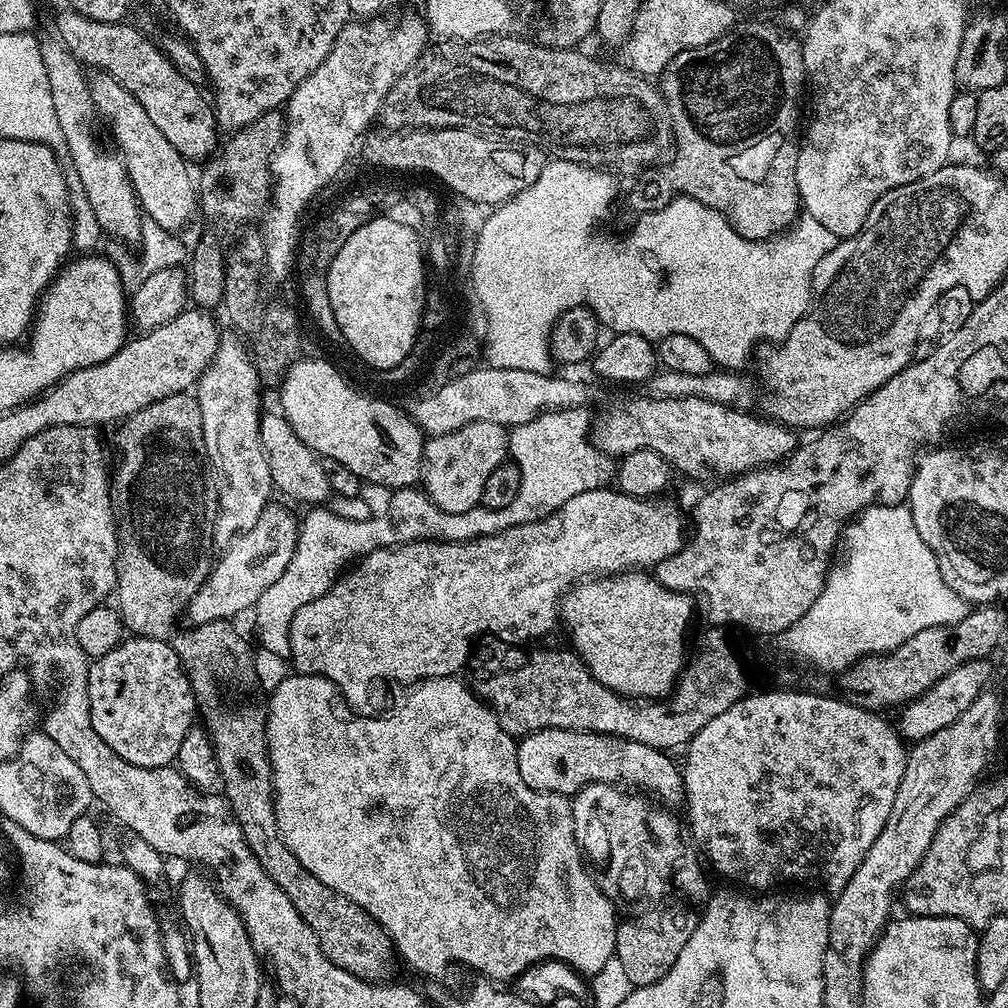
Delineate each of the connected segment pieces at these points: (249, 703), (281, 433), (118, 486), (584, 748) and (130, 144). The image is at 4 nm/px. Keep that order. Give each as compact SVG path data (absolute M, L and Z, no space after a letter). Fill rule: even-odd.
M215 620L212 624L197 624L191 630L192 632L176 632L170 636L172 649L178 654L180 665L184 667L184 673L188 676L188 681L192 683L192 692L196 695L198 705L198 716L202 721L202 727L207 732L209 740L213 746L214 758L217 760L218 770L221 772L223 780L222 795L227 800L228 805L232 808L232 816L240 823L242 834L246 838L246 846L250 846L250 850L254 850L254 858L258 858L258 862L262 862L262 870L266 870L266 874L270 874L270 878L274 878L274 882L282 890L282 894L286 894L286 898L290 898L290 902L294 902L294 910L298 910L298 914L306 922L306 926L310 926L310 930L314 930L314 934L318 938L321 950L326 954L326 958L330 962L334 962L334 966L338 966L342 970L346 970L350 974L354 974L363 980L371 980L373 982L384 982L389 979L388 976L392 972L392 956L394 960L394 949L392 947L392 939L384 933L384 929L379 926L368 926L364 932L364 924L368 920L368 915L354 902L350 902L350 898L346 898L342 894L338 894L334 890L330 890L330 886L326 886L326 882L318 882L318 878L314 878L314 874L310 874L306 870L306 866L302 866L302 862L298 862L298 858L294 858L294 854L290 850L290 846L286 846L286 842L282 838L282 834L278 830L276 822L276 801L272 799L272 767L268 761L268 740L264 736L264 722L266 719L265 709L256 701L256 660L252 657L252 648L236 633L235 623L228 620Z
M276 410L265 411L260 418L260 441L262 450L266 454L266 462L270 466L270 478L273 489L284 496L293 496L300 504L305 506L320 506L333 495L330 482L326 482L326 470L320 465L321 457L302 442L294 434L290 422Z
M179 392L170 398L162 398L142 410L138 410L115 429L116 456L114 452L114 471L111 473L112 481L112 506L116 518L116 527L120 533L120 553L116 559L116 586L114 600L118 605L120 617L124 620L124 627L132 636L167 637L172 623L181 619L182 613L187 609L190 598L194 598L196 591L208 579L210 559L208 551L214 548L212 529L216 527L216 485L210 475L208 455L206 454L206 438L202 438L202 414L198 410L195 395L188 392Z
M561 728L532 732L516 746L518 774L522 774L522 782L526 782L530 790L556 792L559 796L571 798L587 784L614 784L623 785L628 790L639 790L664 806L683 805L684 773L677 761L675 764L668 756L671 755L667 751L642 746L642 742L623 740L621 736Z
M99 70L93 71L88 76L88 88L96 88L96 111L101 117L104 116L108 120L112 120L112 136L116 139L115 147L124 158L124 165L128 171L128 177L132 183L132 188L136 192L136 199L140 202L143 215L148 216L160 228L165 228L165 233L176 234L179 228L184 228L192 220L192 215L198 212L198 184L188 173L190 167L189 161L180 155L178 150L174 150L174 146L170 146L170 142L166 142L166 134L162 134L162 130L158 130L158 126L154 126L154 122L150 122L150 114L146 114L146 110L142 106L142 102L138 102L138 98L134 98L134 94L124 96L124 91L120 92L122 86L116 88L119 82L113 78L108 72Z

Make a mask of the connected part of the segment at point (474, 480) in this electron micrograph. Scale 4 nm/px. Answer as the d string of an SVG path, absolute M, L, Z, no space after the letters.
M470 422L448 434L425 439L423 491L441 510L450 514L461 514L479 505L486 478L509 459L508 435L509 429L498 422Z

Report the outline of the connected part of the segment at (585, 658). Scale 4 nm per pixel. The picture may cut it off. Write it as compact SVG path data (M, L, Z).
M629 570L589 578L571 588L560 601L559 619L572 639L571 651L579 656L590 674L610 690L630 700L659 700L676 686L690 652L688 627L692 624L693 597L675 592L657 582L655 575L644 570Z

